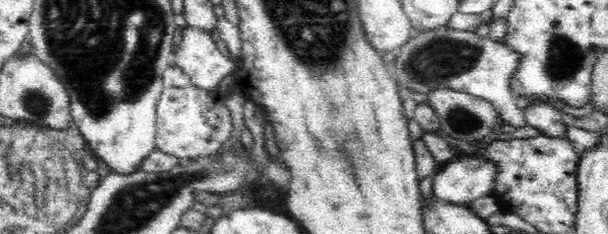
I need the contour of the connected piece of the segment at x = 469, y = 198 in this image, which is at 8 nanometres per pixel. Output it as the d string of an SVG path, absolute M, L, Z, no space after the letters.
M459 156L433 175L433 194L442 202L469 205L476 198L493 194L497 165L477 157Z

